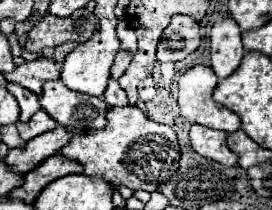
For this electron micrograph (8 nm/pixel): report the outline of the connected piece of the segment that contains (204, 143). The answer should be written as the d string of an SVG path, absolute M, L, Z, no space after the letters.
M192 125L192 129L190 129L190 141L192 141L192 147L196 153L200 153L202 157L208 157L216 163L222 163L222 165L236 165L238 159L228 149L226 135L228 135L226 131L208 129L204 125Z

